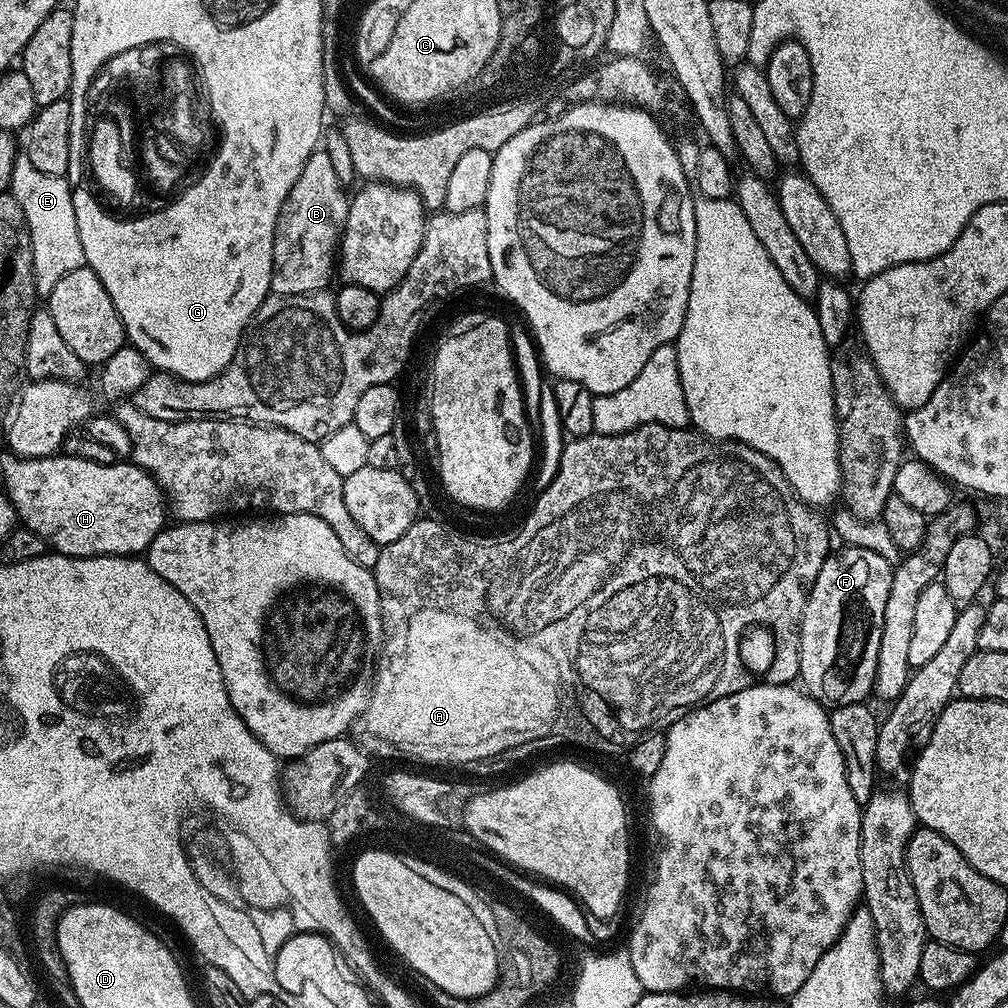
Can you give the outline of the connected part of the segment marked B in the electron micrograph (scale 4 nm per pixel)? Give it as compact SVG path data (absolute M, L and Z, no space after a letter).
M313 150L302 166L294 186L280 206L276 226L272 230L270 263L273 293L282 296L303 296L325 291L334 280L334 253L344 233L344 219L348 216L349 197L346 188L334 174L330 154Z

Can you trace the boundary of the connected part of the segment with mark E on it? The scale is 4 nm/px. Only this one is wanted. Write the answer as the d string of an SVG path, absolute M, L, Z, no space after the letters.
M23 154L17 155L12 170L10 194L24 215L24 227L28 229L29 244L32 247L36 294L40 298L48 297L57 282L70 274L70 270L78 270L86 264L78 222L74 218L74 188L68 182L65 177L34 170L34 166L30 166Z

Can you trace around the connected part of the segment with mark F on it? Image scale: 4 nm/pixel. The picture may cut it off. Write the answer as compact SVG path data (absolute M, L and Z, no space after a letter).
M865 548L840 550L837 556L829 555L824 561L816 581L809 587L808 600L800 615L798 651L800 653L799 679L809 696L825 706L862 704L873 695L876 687L878 650L882 646L886 598L892 585L893 565L882 554Z

